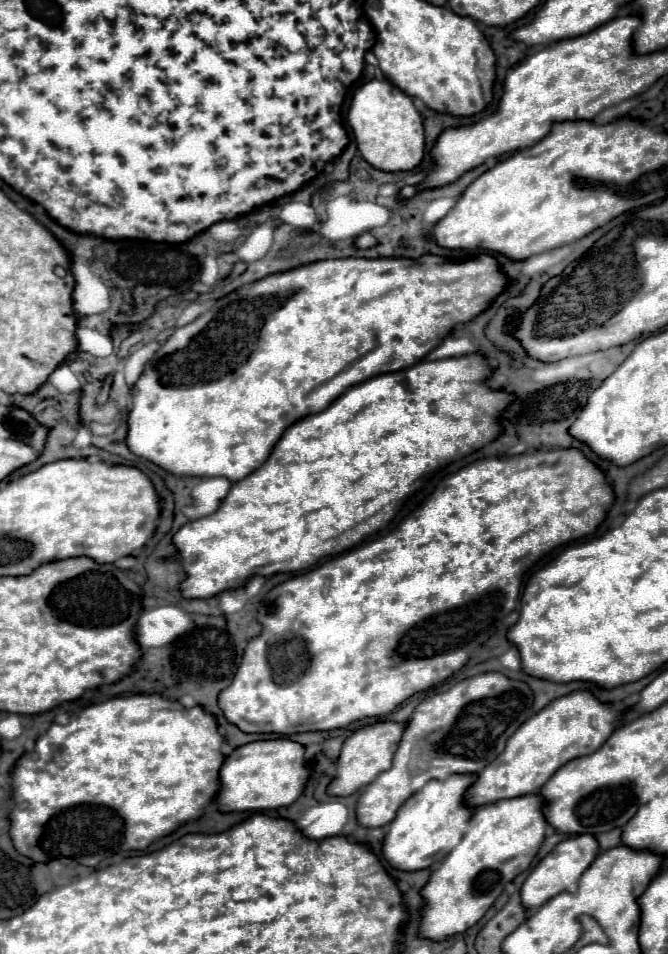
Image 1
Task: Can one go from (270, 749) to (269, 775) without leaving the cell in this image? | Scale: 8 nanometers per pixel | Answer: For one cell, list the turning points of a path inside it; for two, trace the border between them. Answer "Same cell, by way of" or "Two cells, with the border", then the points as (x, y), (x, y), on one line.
Same cell, by way of (282, 749)

